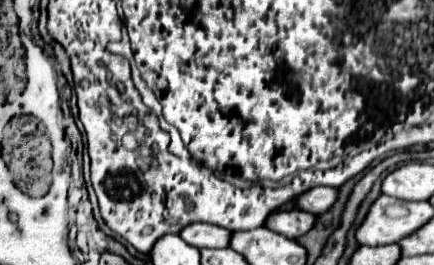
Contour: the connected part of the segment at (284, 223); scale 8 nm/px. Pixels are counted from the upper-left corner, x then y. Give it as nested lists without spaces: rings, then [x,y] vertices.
[[[292,209],[292,211],[272,213],[264,225],[274,233],[286,235],[288,239],[298,239],[304,233],[308,233],[314,227],[314,223],[316,223],[316,215],[306,213],[302,209]]]

